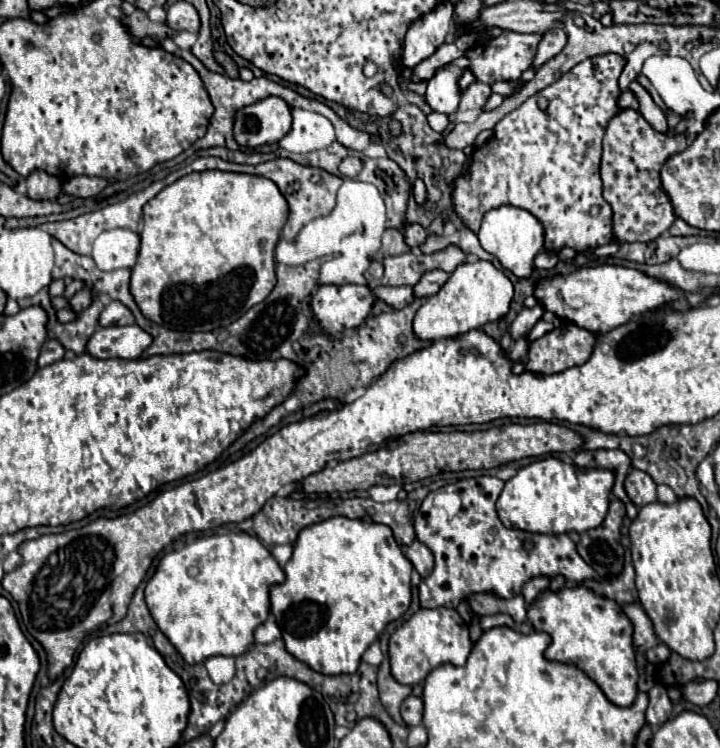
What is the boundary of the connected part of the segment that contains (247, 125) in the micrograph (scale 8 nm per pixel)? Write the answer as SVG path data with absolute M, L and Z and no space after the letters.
M266 97L252 105L238 109L238 125L234 125L234 139L240 147L260 147L278 143L292 125L290 107L280 97Z

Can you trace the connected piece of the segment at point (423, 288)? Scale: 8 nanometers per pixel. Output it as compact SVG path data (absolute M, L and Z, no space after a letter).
M430 271L424 273L422 279L418 281L418 285L414 285L414 299L422 299L422 297L430 297L434 293L440 291L440 287L446 283L448 275L444 271Z

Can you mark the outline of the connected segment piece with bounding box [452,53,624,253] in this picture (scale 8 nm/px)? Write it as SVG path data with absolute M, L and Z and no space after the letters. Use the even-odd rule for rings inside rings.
M598 55L578 63L572 71L560 77L554 85L542 89L528 101L524 101L518 109L508 113L494 127L494 137L486 141L482 147L474 149L468 159L468 173L458 175L452 181L452 207L456 215L462 219L464 227L478 233L482 217L500 205L514 205L528 209L544 227L546 241L544 249L558 253L564 247L574 251L592 249L598 245L606 245L612 241L612 209L602 197L602 181L600 181L600 155L602 155L602 137L606 125L612 117L616 117L622 109L618 105L620 87L618 77L624 67L624 59L620 55ZM538 99L548 99L548 107L540 109ZM598 205L598 217L590 215L590 209Z

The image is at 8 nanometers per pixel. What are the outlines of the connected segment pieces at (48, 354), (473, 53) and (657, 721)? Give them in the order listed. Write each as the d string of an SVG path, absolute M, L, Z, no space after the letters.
M48 339L44 343L44 347L40 349L40 355L38 355L38 367L46 367L50 363L56 363L64 357L64 347L56 341L56 339Z
M502 31L500 37L492 38L492 41L486 44L476 44L486 46L477 46L467 51L466 55L470 61L469 68L477 81L483 83L492 84L500 80L516 80L530 67L534 55L536 55L536 47L538 47L540 39L542 39L542 35L538 35L538 33L512 33L512 31Z
M656 685L648 691L650 695L650 703L648 703L648 709L646 709L646 721L654 727L662 725L668 721L670 713L672 713L672 701L668 699L666 695L666 687L662 685Z

